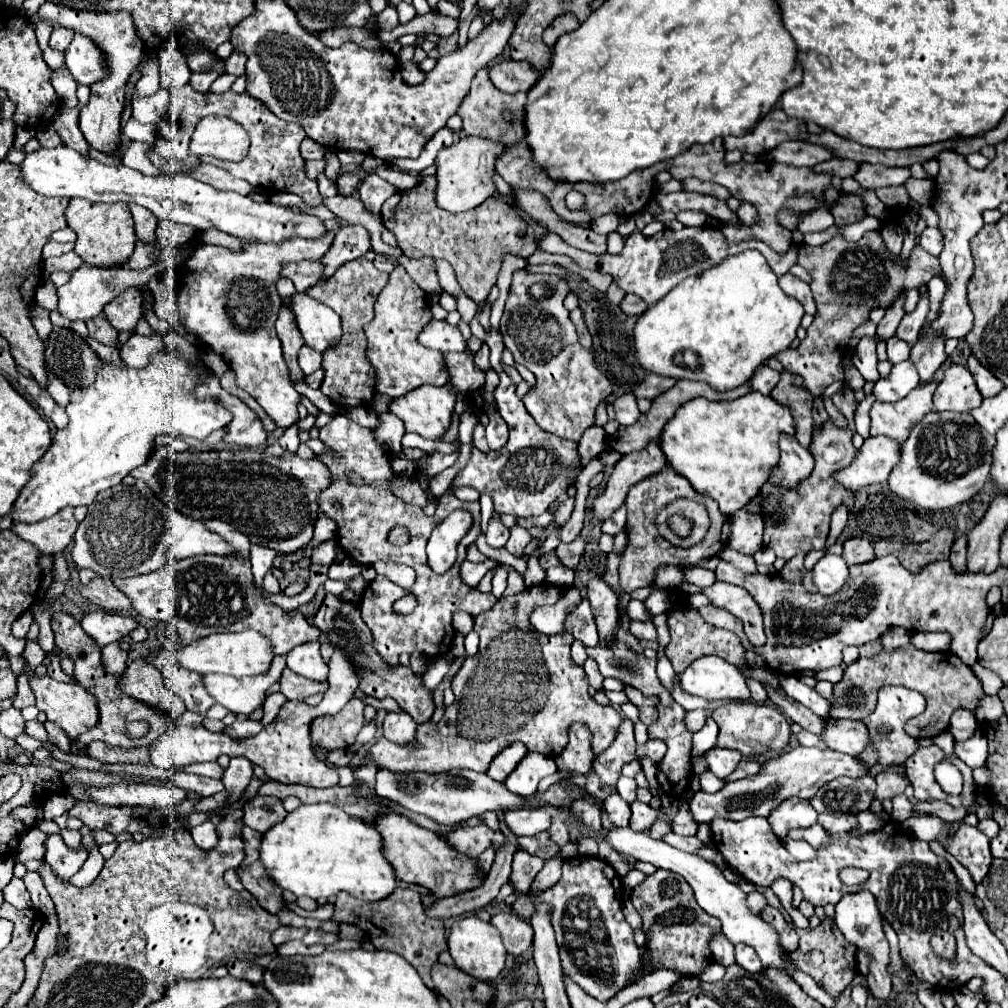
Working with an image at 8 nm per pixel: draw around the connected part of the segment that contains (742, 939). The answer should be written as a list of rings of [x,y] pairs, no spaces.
[[[626,827],[626,829],[610,829],[610,831],[608,831],[608,841],[610,841],[612,847],[614,847],[616,851],[620,851],[620,853],[628,853],[628,855],[632,855],[632,857],[638,859],[638,861],[648,861],[648,863],[652,863],[652,865],[656,865],[656,867],[660,867],[660,869],[668,869],[668,871],[674,871],[674,873],[682,875],[682,877],[690,883],[690,887],[692,887],[692,891],[694,891],[694,895],[696,895],[698,905],[700,905],[708,915],[720,919],[722,931],[726,933],[726,937],[728,937],[734,945],[736,945],[736,943],[746,943],[746,945],[750,945],[750,947],[756,951],[756,955],[760,957],[762,967],[766,967],[766,969],[768,969],[768,967],[774,967],[774,969],[782,969],[782,971],[786,971],[786,973],[788,973],[790,969],[796,969],[796,965],[794,965],[792,959],[790,959],[790,953],[780,945],[780,935],[778,935],[778,931],[776,931],[772,925],[768,925],[768,923],[762,919],[760,913],[752,911],[752,909],[746,905],[746,893],[738,887],[738,883],[726,881],[724,875],[722,875],[722,871],[720,871],[716,865],[704,861],[704,859],[698,857],[698,855],[680,851],[680,849],[676,849],[676,847],[664,843],[664,841],[654,841],[654,839],[648,837],[648,833],[636,833],[636,831],[632,831],[630,827]]]

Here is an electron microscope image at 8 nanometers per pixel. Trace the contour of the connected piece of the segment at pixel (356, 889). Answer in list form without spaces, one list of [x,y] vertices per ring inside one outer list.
[[[316,803],[316,805],[300,805],[296,811],[288,813],[284,821],[268,829],[260,845],[260,859],[266,867],[266,873],[270,873],[282,889],[292,891],[296,897],[308,895],[312,899],[320,897],[328,899],[334,897],[338,891],[346,891],[363,901],[380,901],[396,889],[394,869],[384,857],[382,849],[384,849],[382,837],[374,827],[370,827],[370,823],[354,815],[348,815],[346,811],[340,811],[330,803]]]

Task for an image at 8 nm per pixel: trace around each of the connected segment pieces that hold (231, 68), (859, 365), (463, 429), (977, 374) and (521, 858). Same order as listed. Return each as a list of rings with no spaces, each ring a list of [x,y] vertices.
[[[234,49],[232,55],[226,59],[226,73],[240,77],[240,75],[244,75],[244,65],[246,65],[246,55],[242,51]]]
[[[862,337],[860,343],[854,349],[852,355],[852,363],[856,365],[856,369],[862,373],[862,377],[866,381],[878,381],[878,369],[876,369],[876,337]]]
[[[470,411],[462,413],[462,417],[460,417],[460,443],[472,441],[472,431],[474,431],[476,423],[478,423],[478,417],[470,415]]]
[[[970,357],[968,371],[972,373],[972,377],[974,377],[974,381],[976,381],[978,391],[982,393],[982,397],[994,397],[994,395],[998,395],[1004,389],[1004,385],[996,377],[992,377],[992,373],[988,373],[988,369],[984,369],[976,361],[976,357]]]
[[[516,851],[514,853],[514,865],[512,865],[512,877],[510,881],[514,881],[516,893],[524,893],[524,889],[528,889],[532,885],[534,875],[542,869],[544,861],[526,853],[526,851]]]

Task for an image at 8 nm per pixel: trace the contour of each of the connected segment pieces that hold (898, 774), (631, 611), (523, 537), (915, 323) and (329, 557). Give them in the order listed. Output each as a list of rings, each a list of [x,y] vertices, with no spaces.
[[[888,767],[886,771],[882,771],[878,777],[876,777],[876,799],[884,801],[884,799],[890,799],[898,793],[904,793],[906,785],[908,785],[908,777],[906,777],[906,769],[904,767]]]
[[[628,601],[628,605],[624,607],[624,613],[630,617],[630,619],[638,619],[638,621],[646,621],[646,619],[652,619],[646,609],[644,609],[644,603],[642,601]]]
[[[512,527],[510,529],[510,539],[506,543],[508,553],[512,553],[514,557],[524,557],[524,549],[530,543],[530,533],[524,527]]]
[[[928,297],[920,299],[918,303],[918,309],[914,313],[908,313],[904,315],[904,319],[900,321],[898,329],[896,329],[896,337],[908,341],[908,343],[916,343],[918,341],[918,331],[926,319],[926,313],[928,313]]]
[[[328,539],[328,541],[324,541],[322,545],[318,545],[318,547],[314,549],[314,553],[312,553],[310,559],[312,559],[312,563],[332,565],[334,557],[336,557],[336,541],[334,541],[334,539]]]

